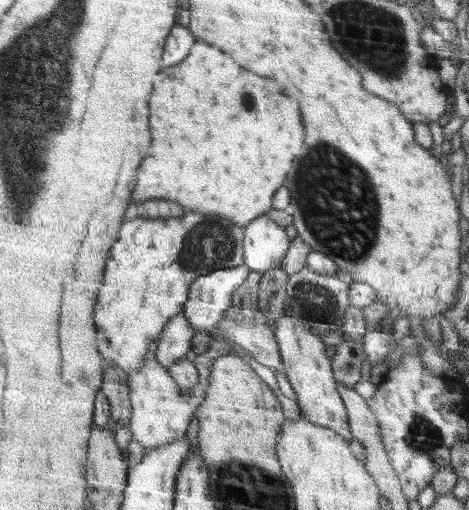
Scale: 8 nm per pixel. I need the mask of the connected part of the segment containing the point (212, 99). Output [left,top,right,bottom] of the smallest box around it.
[133,43,305,227]

